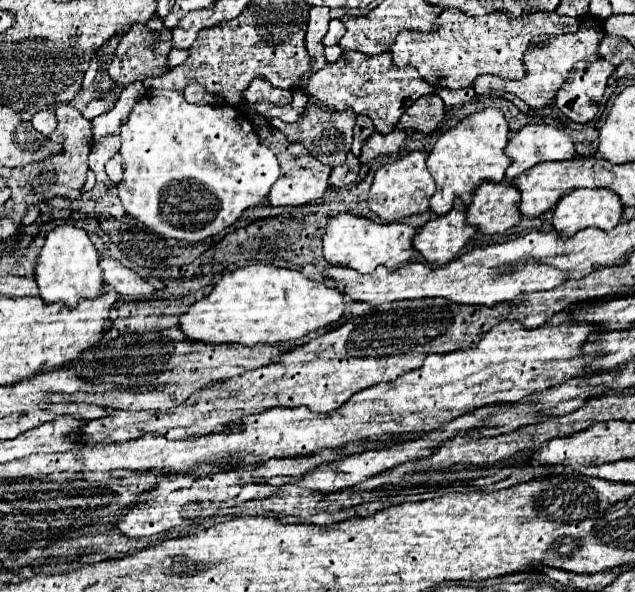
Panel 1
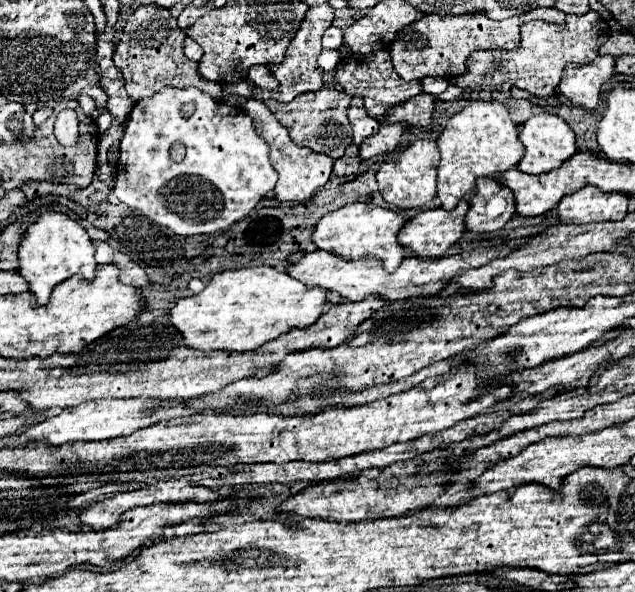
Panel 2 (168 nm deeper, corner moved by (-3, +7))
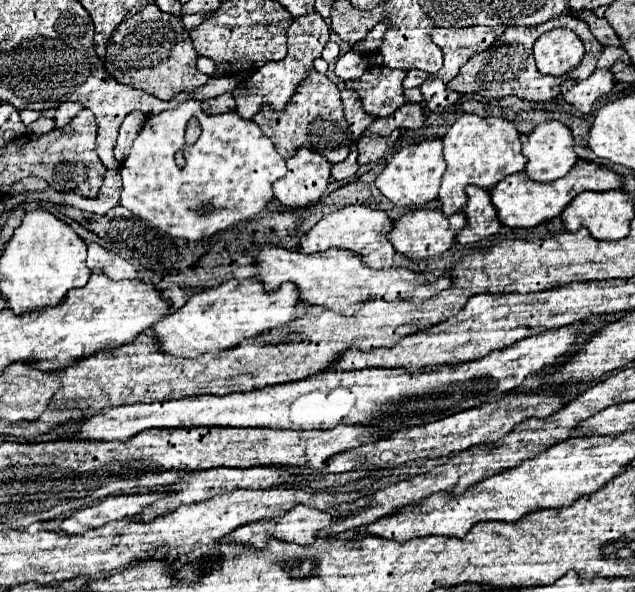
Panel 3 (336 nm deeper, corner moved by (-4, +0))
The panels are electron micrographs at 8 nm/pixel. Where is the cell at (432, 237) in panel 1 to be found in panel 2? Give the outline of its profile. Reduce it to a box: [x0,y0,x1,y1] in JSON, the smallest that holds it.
[398,201,468,259]

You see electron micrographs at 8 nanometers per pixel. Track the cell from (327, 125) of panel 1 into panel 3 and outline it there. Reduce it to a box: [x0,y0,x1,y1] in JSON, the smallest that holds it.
[253,70,353,164]

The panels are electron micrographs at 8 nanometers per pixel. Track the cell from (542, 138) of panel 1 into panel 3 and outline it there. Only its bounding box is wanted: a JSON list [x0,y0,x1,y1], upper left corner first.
[523,122,577,182]

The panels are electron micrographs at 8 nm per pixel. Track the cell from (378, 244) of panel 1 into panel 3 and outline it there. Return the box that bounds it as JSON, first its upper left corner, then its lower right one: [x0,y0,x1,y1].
[299,206,393,268]

